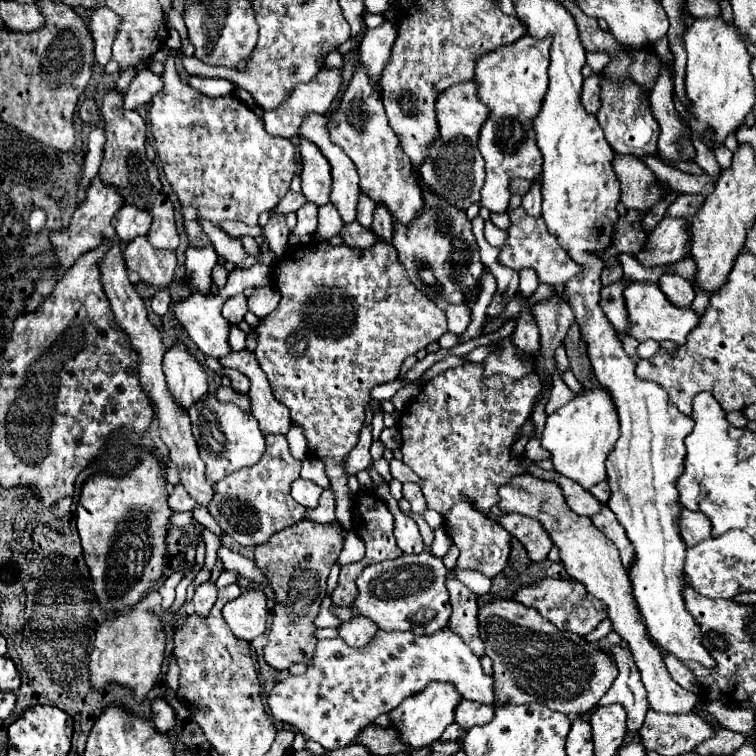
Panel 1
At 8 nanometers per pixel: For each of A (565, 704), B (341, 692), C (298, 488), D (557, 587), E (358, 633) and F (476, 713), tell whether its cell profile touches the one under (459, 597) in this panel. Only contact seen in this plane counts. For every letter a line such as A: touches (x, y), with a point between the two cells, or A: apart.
A: touches (479, 629)
B: touches (463, 641)
C: apart
D: apart
E: apart
F: apart

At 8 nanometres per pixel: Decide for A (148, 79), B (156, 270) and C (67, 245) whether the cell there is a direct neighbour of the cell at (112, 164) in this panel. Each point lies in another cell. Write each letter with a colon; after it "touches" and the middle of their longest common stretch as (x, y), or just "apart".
A: touches (126, 107)
B: touches (158, 247)
C: touches (113, 185)

